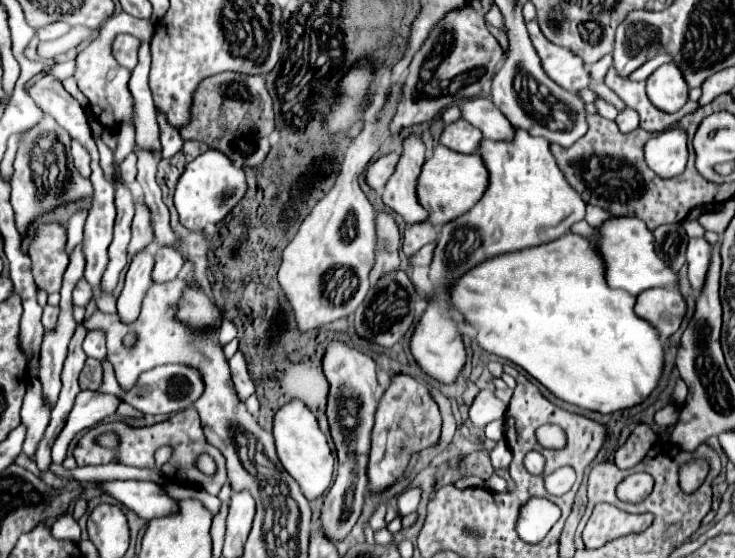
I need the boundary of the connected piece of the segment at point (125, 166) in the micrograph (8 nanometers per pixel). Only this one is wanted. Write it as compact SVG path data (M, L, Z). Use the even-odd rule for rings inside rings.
M134 154L126 156L126 160L120 164L120 172L128 184L132 184L136 180L136 156Z

